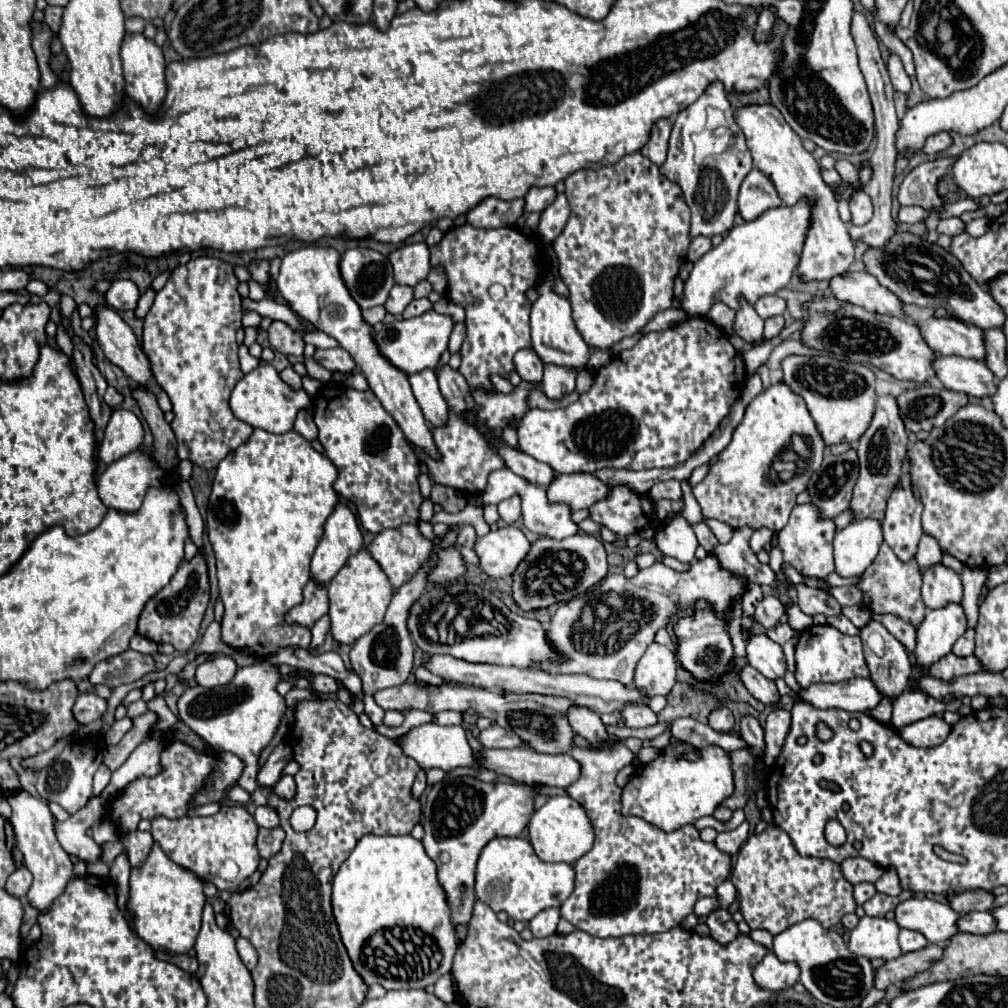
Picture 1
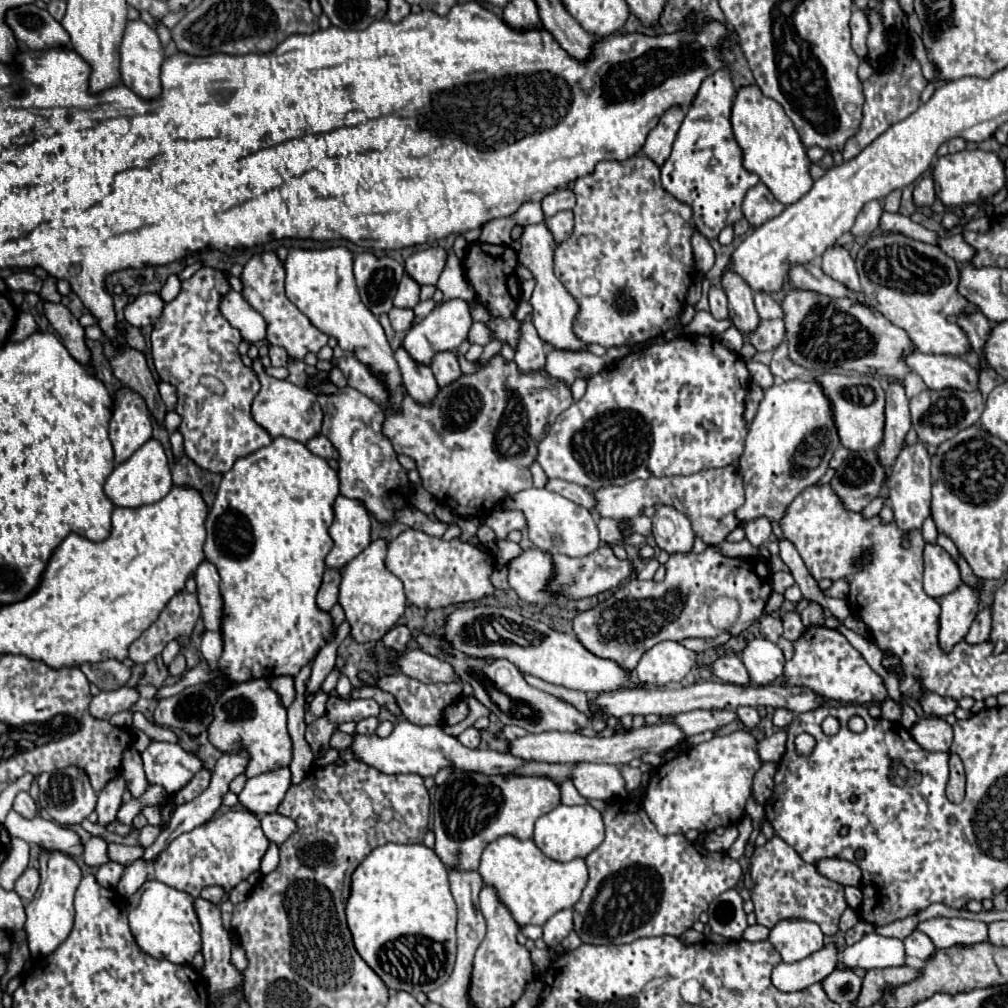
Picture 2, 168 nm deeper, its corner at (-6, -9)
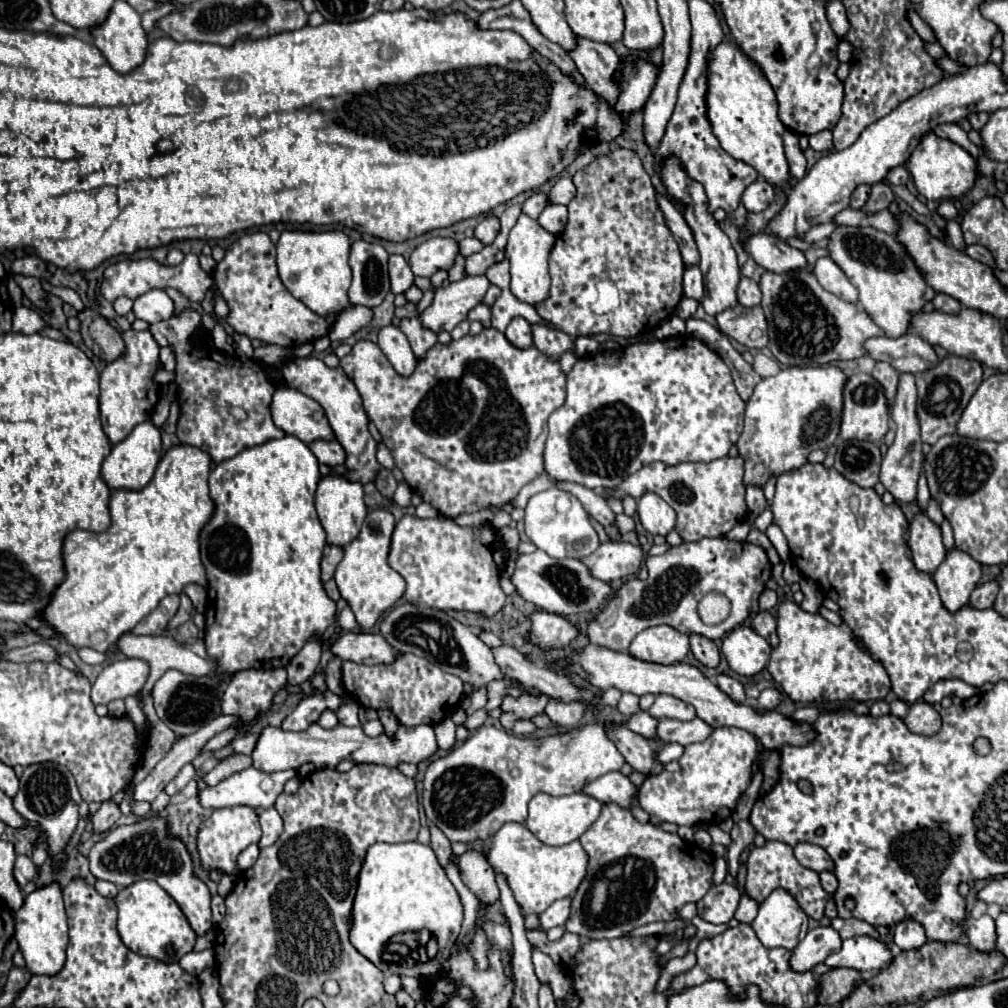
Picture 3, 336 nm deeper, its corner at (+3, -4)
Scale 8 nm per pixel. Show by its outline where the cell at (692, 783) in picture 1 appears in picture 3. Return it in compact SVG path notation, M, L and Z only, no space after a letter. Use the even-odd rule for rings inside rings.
M716 728L704 742L688 744L682 758L664 764L660 774L646 776L640 788L640 808L650 814L650 824L720 824L734 812L738 798L752 782L750 768L756 752L758 744L750 732Z

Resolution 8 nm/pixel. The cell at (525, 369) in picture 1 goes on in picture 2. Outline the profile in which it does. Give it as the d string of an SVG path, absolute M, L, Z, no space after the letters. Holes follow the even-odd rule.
M529 319L521 321L519 339L515 345L515 363L519 365L519 369L527 373L545 367L545 353L545 343L537 335L533 323Z

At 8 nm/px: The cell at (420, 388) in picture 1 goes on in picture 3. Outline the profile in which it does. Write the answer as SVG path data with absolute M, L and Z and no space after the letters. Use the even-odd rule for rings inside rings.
M398 326L382 328L378 332L378 346L400 376L404 376L404 378L412 376L418 360L408 344L408 338L404 336L404 332Z

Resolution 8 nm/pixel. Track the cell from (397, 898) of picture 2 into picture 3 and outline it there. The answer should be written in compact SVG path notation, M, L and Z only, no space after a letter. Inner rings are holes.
M402 842L368 848L350 914L350 942L376 968L386 976L398 974L418 980L440 976L460 924L462 902L430 846Z

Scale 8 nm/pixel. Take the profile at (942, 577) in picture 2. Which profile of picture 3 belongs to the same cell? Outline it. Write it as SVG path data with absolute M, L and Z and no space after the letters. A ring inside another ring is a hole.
M922 512L910 524L910 550L914 558L914 566L924 574L934 574L936 568L946 558L946 548L942 544L940 528Z

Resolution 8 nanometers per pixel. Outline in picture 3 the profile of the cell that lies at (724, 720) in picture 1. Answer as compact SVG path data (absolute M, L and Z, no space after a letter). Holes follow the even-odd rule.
M658 694L656 702L650 706L648 714L656 720L662 718L674 718L674 720L694 720L696 718L696 710L692 708L692 704L686 704L670 694Z

